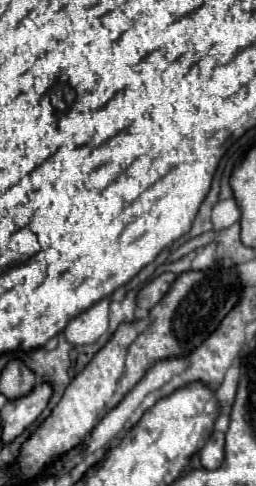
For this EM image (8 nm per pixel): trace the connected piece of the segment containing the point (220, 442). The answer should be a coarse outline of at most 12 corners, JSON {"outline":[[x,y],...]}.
{"outline":[[213,432],[199,452],[203,468],[223,462],[225,434]]}

